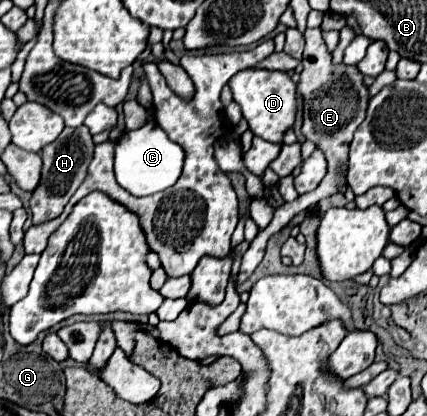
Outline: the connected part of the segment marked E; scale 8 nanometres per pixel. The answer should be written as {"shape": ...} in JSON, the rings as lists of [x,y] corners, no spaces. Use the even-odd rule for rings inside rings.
{"shape":[[[308,29],[304,33],[306,37],[306,47],[304,47],[304,59],[302,59],[302,73],[300,73],[300,83],[296,85],[298,93],[304,97],[304,123],[302,123],[302,135],[312,141],[318,149],[324,151],[326,161],[328,161],[328,173],[326,179],[320,181],[320,185],[310,191],[300,195],[296,201],[292,203],[284,203],[274,211],[274,217],[270,221],[270,225],[266,229],[262,229],[256,239],[250,243],[248,251],[242,257],[242,265],[240,265],[240,273],[238,273],[238,285],[242,285],[252,273],[254,269],[260,265],[262,257],[264,257],[264,249],[266,249],[266,241],[278,233],[296,213],[300,213],[306,207],[318,205],[320,199],[330,197],[334,193],[338,193],[338,177],[346,179],[346,163],[348,163],[348,153],[350,153],[350,141],[354,137],[354,131],[358,129],[358,125],[366,119],[366,109],[370,103],[370,93],[368,87],[364,85],[364,75],[360,73],[358,65],[346,65],[346,63],[332,63],[332,53],[328,51],[324,39],[322,39],[322,31],[320,29]]]}

